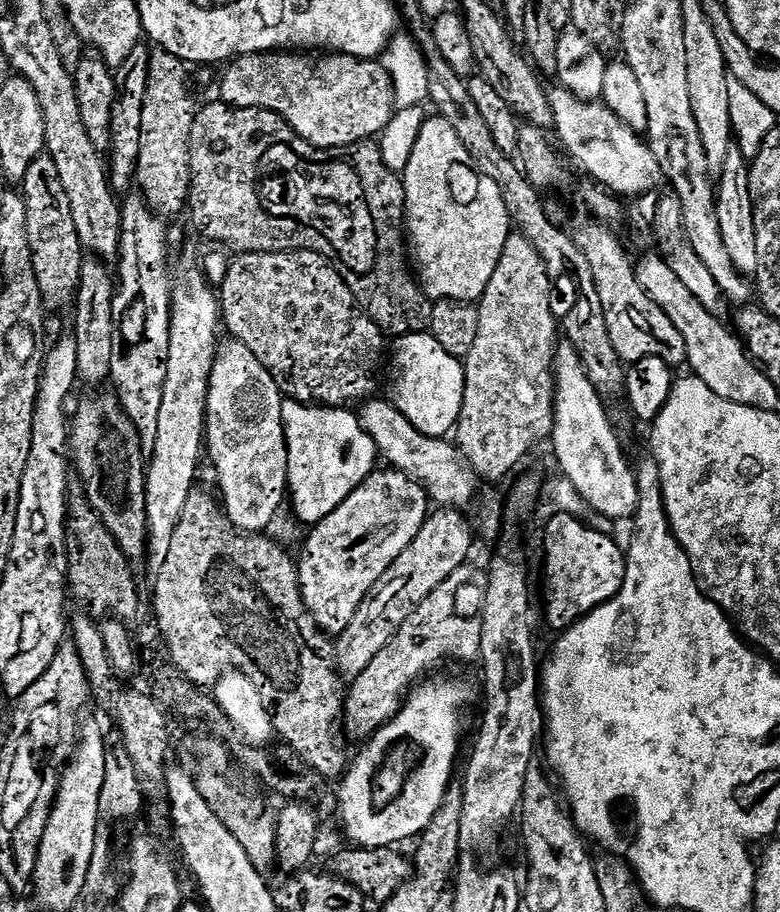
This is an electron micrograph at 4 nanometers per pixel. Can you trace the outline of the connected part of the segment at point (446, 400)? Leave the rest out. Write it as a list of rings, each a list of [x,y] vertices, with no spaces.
[[[414,331],[405,336],[397,336],[394,344],[396,349],[392,348],[390,352],[392,403],[399,412],[406,414],[406,418],[422,434],[447,437],[460,421],[464,401],[463,363],[444,350],[428,332]]]

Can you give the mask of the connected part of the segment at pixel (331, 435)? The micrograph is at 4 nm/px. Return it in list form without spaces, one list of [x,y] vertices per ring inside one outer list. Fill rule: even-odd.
[[[285,399],[282,406],[285,442],[288,444],[288,487],[290,506],[307,526],[316,525],[377,467],[376,443],[360,424],[360,417],[347,407],[313,406]]]

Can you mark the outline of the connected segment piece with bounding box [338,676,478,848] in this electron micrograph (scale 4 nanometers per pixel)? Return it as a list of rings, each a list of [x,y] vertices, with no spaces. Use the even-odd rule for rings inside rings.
[[[452,676],[449,680],[432,680],[428,678],[412,689],[408,699],[400,707],[400,712],[382,725],[372,737],[370,743],[360,752],[360,757],[349,763],[342,779],[339,781],[338,812],[344,815],[344,828],[353,845],[365,848],[387,848],[400,846],[403,840],[419,837],[430,826],[431,819],[438,814],[447,794],[449,785],[453,783],[454,772],[448,769],[449,740],[460,740],[460,707],[468,704],[478,694],[478,688],[460,676]],[[410,736],[416,736],[416,744],[424,744],[428,748],[428,760],[424,760],[424,768],[411,769],[412,777],[404,784],[404,793],[397,795],[392,805],[375,807],[370,802],[370,770],[372,763],[382,746],[397,746],[407,742]]]

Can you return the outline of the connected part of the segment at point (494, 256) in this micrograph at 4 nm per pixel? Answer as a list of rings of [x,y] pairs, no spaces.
[[[441,114],[429,115],[422,126],[422,134],[418,134],[418,142],[414,142],[414,154],[410,154],[402,179],[406,190],[406,236],[414,253],[414,268],[423,295],[425,292],[432,302],[479,301],[486,286],[490,286],[490,278],[494,278],[494,270],[498,270],[498,258],[502,258],[502,250],[514,232],[514,221],[498,182],[476,167],[476,159],[458,136],[458,130]]]

